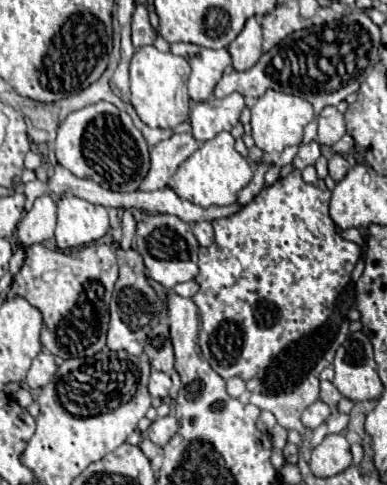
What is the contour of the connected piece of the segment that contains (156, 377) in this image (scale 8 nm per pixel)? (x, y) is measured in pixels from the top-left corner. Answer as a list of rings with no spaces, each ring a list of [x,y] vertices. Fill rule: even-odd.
[[[151,371],[151,379],[149,379],[151,397],[167,397],[169,389],[171,389],[171,377],[161,371]]]

